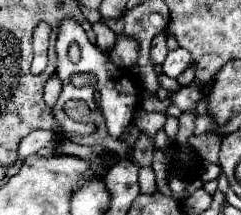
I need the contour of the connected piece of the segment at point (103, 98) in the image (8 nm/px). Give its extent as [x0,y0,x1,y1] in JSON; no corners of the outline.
[53,22,139,138]

